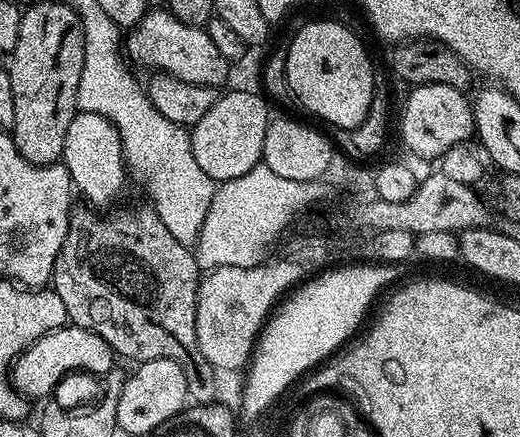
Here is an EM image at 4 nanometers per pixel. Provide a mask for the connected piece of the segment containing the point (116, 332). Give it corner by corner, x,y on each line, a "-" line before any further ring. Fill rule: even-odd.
145,204
142,210
129,210
126,214
113,214
110,218
100,218
97,215
100,213
89,208
84,209
74,209
70,213
67,236
63,240
63,248
59,248
59,256
55,260
55,268
51,279
51,288
57,293
59,300
63,300
63,308
67,308
69,322
74,326
81,326
84,330
90,330
99,336
103,336
103,340
107,340
107,344
113,349
114,355
121,357
122,354
123,357
130,358
133,364
140,364
147,360
175,360
175,364
179,364
179,368
183,368
183,376
187,376
190,399
198,406
205,406
208,402
214,401
218,397
217,378
219,378
219,374
207,360
207,356
203,356
203,352
199,352
199,344
195,336
197,290
201,286
203,277
203,271
197,264
196,253
190,247
179,244
179,240
175,240
175,236
171,236
171,232
167,232
167,227
152,205

